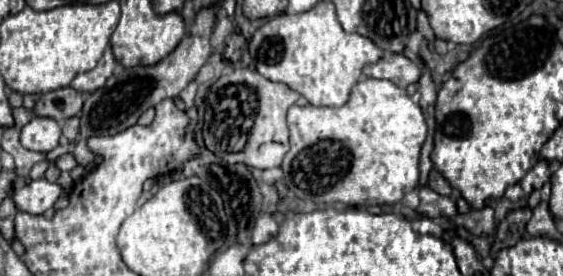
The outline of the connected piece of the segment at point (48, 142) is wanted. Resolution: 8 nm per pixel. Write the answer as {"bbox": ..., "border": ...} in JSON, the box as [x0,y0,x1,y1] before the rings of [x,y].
{"bbox":[21,117,61,153],"border":[[[33,117],[21,131],[21,145],[31,151],[49,153],[59,145],[61,127],[49,117]]]}

